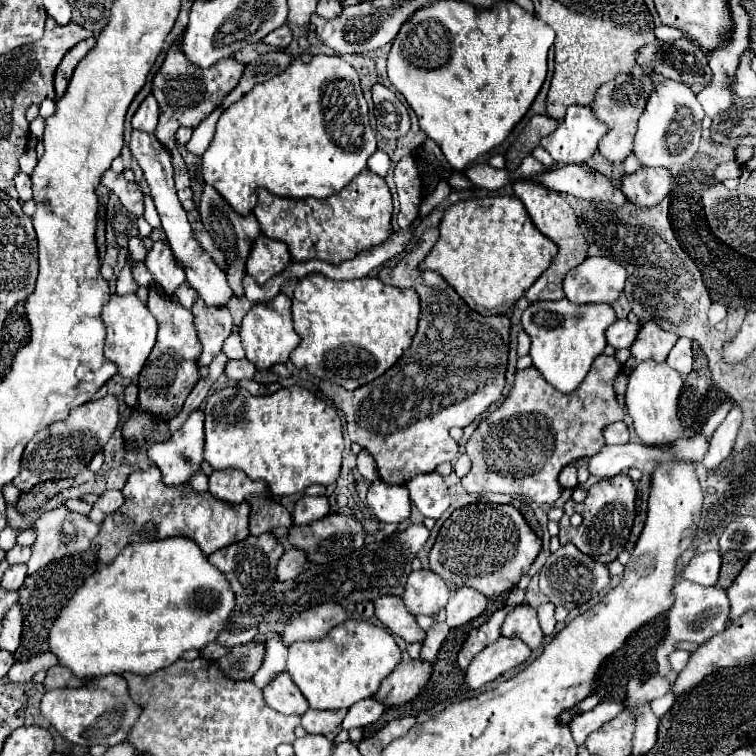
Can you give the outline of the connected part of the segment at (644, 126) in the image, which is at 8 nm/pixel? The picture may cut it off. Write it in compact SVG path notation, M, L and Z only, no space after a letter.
M649 75L657 83L657 91L651 93L643 115L639 117L639 131L635 135L633 155L643 167L665 167L669 171L683 167L695 155L701 139L703 107L697 103L695 93L685 83L677 83L659 75Z

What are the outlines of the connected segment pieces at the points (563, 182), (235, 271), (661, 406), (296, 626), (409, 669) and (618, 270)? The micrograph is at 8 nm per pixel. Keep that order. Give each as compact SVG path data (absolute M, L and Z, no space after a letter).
M555 165L549 173L535 177L547 189L557 193L571 193L579 199L599 199L621 207L627 199L617 185L613 185L605 175L579 165Z
M207 183L203 185L203 193L201 193L201 201L199 201L199 215L201 215L201 223L205 225L205 229L209 231L209 235L217 243L217 247L227 255L229 267L227 267L225 273L227 273L229 287L233 289L233 293L237 297L243 297L241 277L245 273L245 261L247 261L251 243L261 233L255 215L253 213L249 213L249 215L237 215L233 211L233 207L229 207L229 203L225 203L225 199L221 199L221 195L217 195L217 189L213 189L213 185L207 185Z
M653 359L639 363L627 381L625 407L633 419L637 437L647 445L671 443L677 437L683 437L683 427L679 427L677 417L677 399L683 387L683 379L667 363L653 363Z
M337 603L315 605L309 611L301 613L297 619L289 621L281 633L281 641L289 647L293 641L319 641L335 625L347 619L345 611Z
M401 661L395 671L381 681L374 698L385 707L399 707L411 701L423 685L429 681L431 663L425 661Z
M587 257L565 275L561 289L565 299L577 305L585 303L613 303L625 285L625 269L607 257Z

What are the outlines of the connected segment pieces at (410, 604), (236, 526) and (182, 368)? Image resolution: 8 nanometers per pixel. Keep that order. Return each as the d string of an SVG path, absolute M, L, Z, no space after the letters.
M427 569L411 571L405 585L403 601L413 615L433 615L447 605L447 599L449 587L437 573Z
M157 467L133 471L123 487L123 497L125 503L103 521L101 531L91 543L91 547L95 545L95 553L101 563L111 563L125 545L135 541L153 541L183 535L195 539L201 551L209 555L221 547L249 537L251 507L247 501L225 503L209 493L197 493L189 485L165 487L165 483L161 483L161 471L157 471Z
M155 289L149 291L147 301L149 311L159 323L157 343L149 355L149 363L145 363L145 371L139 375L139 409L153 415L157 421L171 421L177 413L181 413L187 395L199 381L199 365L197 359L201 357L201 345L195 335L193 315L177 301L165 301L159 297Z

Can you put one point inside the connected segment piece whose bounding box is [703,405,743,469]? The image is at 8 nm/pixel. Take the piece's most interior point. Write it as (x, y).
(723, 439)

